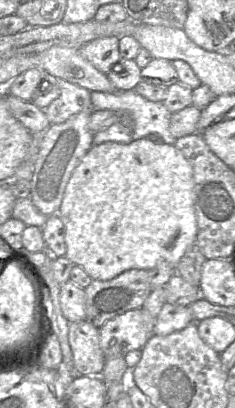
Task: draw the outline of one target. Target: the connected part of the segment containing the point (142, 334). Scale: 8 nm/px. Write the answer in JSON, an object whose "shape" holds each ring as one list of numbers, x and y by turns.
{"shape":[[141,307,108,320,99,328,100,346,105,357,124,357,131,350,142,350,153,335,155,319]]}

